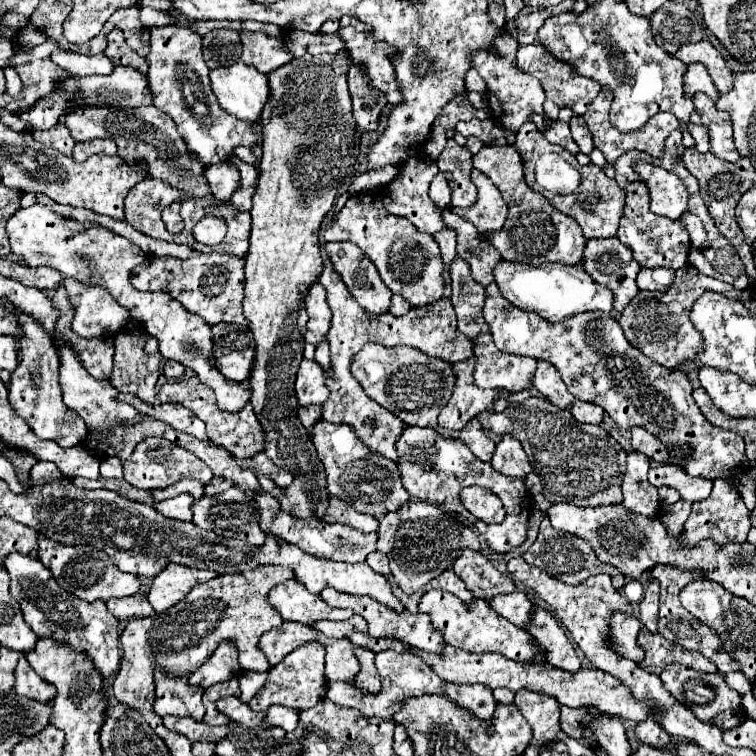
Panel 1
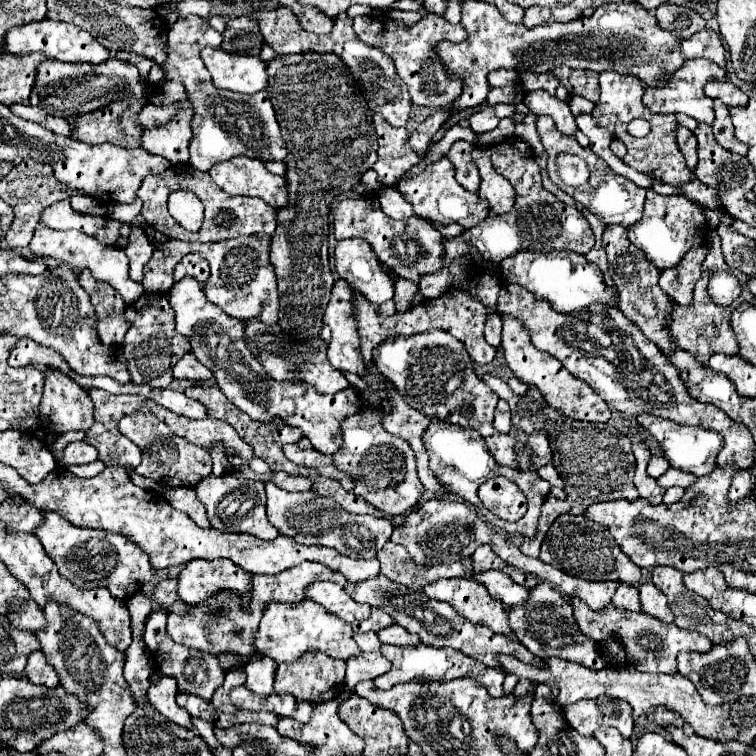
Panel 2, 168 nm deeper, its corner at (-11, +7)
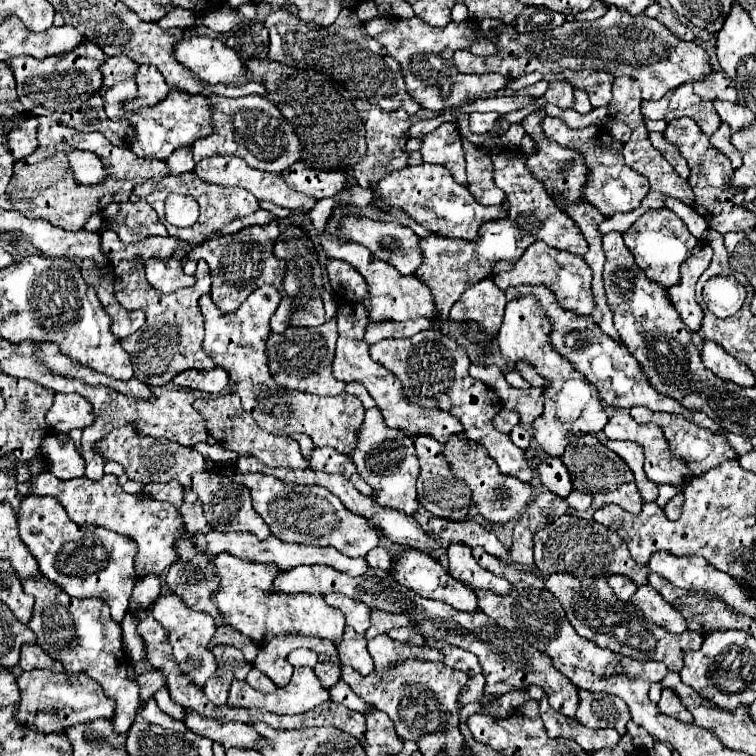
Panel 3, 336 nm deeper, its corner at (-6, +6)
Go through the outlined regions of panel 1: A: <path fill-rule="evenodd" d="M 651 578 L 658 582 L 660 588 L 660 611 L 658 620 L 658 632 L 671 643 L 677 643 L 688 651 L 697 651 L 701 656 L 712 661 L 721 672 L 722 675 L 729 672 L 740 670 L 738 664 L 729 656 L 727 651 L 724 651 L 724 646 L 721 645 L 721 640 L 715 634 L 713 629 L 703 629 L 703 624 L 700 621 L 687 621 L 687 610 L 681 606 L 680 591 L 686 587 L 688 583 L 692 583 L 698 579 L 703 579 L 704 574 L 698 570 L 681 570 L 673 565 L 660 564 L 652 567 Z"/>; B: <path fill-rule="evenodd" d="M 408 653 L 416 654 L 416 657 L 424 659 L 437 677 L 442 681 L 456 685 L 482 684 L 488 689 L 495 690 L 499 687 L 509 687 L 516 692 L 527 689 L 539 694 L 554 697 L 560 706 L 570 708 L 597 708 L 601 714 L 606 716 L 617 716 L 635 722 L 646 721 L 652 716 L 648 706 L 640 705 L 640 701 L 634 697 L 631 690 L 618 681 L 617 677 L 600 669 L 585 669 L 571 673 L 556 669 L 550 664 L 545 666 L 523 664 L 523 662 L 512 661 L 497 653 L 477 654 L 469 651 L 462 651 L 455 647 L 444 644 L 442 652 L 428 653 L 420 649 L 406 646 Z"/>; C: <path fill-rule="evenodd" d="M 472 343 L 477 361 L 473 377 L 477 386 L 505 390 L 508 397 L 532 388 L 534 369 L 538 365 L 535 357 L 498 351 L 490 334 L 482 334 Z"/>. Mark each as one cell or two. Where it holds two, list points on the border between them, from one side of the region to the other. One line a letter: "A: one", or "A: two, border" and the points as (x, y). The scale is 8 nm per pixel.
A: one
B: one
C: one

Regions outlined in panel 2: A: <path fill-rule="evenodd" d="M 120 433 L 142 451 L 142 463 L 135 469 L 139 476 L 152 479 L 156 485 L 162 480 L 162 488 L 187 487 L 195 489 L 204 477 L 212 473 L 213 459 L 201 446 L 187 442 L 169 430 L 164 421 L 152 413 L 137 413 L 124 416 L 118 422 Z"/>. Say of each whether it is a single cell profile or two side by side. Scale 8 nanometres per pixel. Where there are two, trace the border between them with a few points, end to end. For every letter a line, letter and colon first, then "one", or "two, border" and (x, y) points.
A: one

